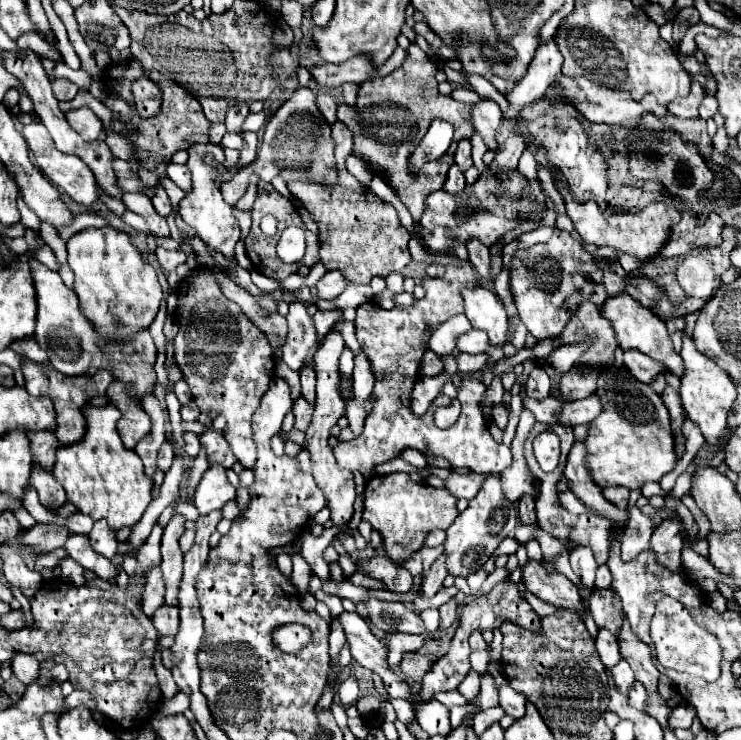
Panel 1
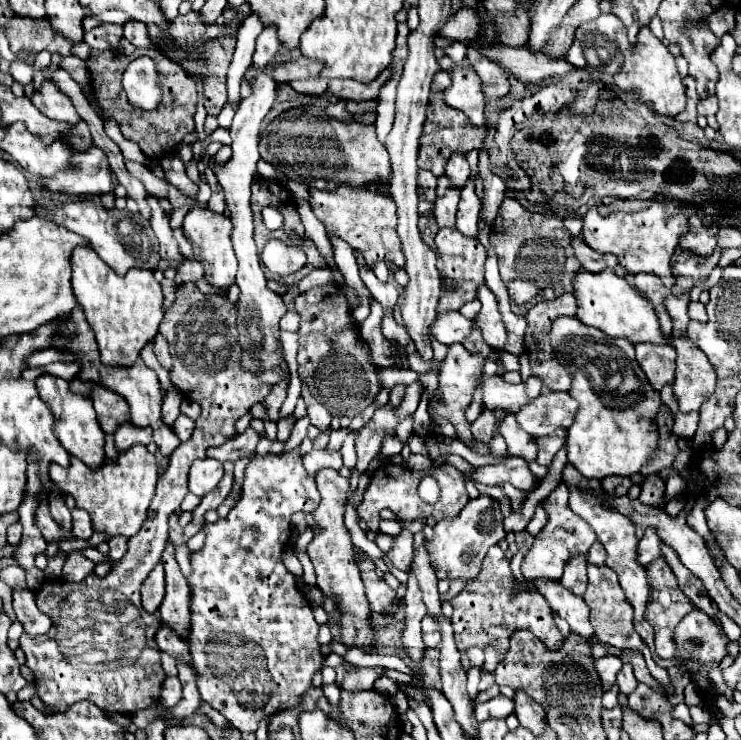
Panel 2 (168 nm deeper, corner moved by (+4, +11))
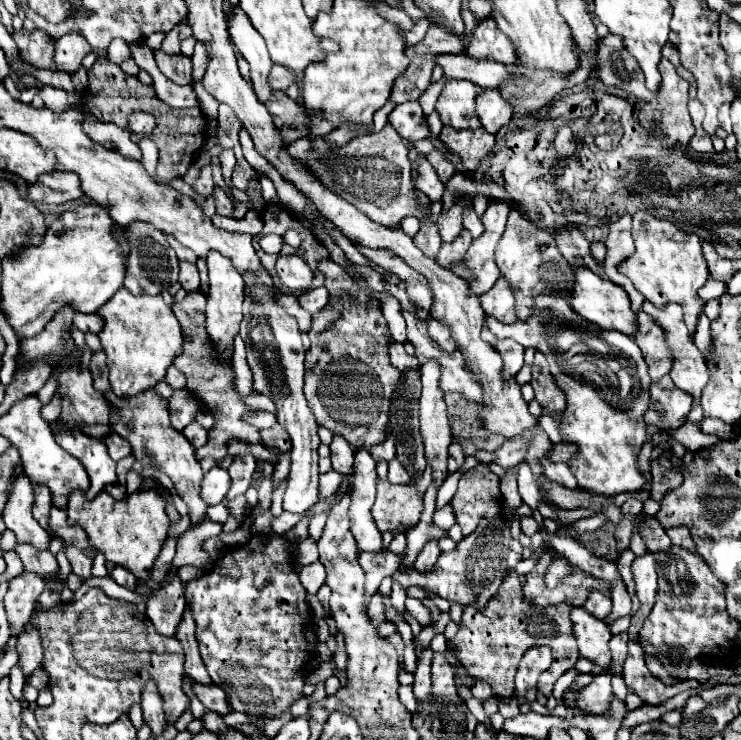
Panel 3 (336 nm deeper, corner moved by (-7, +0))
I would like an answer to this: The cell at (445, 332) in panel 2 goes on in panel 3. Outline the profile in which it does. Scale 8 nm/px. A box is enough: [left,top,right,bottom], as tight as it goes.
[426,319,458,351]

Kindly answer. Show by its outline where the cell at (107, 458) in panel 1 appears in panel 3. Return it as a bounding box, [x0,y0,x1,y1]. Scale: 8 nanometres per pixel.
[66,491,170,581]

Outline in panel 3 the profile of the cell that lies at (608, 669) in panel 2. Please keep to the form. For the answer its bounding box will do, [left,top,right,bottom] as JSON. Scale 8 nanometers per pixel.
[576,673,612,715]

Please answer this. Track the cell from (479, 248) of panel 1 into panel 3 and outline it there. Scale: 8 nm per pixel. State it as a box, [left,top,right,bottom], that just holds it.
[464,209,484,239]

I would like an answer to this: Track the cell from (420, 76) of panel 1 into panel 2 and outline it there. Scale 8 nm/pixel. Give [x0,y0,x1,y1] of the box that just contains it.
[419,90,487,176]

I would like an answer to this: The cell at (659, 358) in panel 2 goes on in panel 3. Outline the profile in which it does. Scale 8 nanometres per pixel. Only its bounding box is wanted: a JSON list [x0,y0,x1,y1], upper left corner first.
[644,375,692,429]

